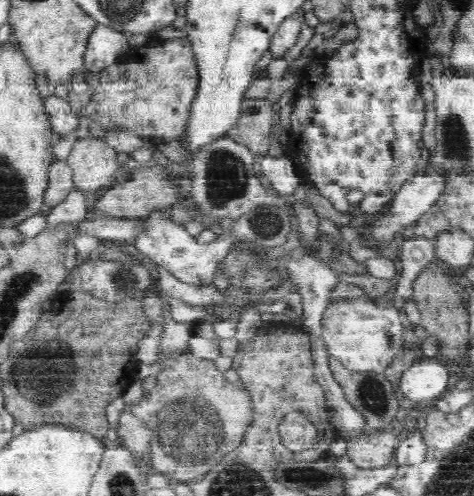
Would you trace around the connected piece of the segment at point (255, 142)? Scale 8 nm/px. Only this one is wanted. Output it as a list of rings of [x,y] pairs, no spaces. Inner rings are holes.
[[[244,98],[235,125],[227,129],[223,135],[246,145],[254,153],[267,155],[272,141],[272,124],[275,120],[276,106],[267,98]]]

